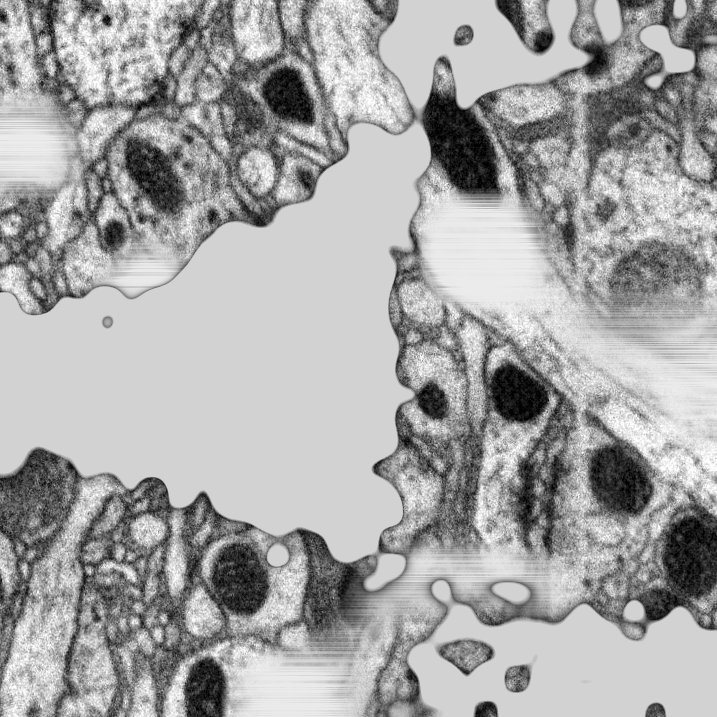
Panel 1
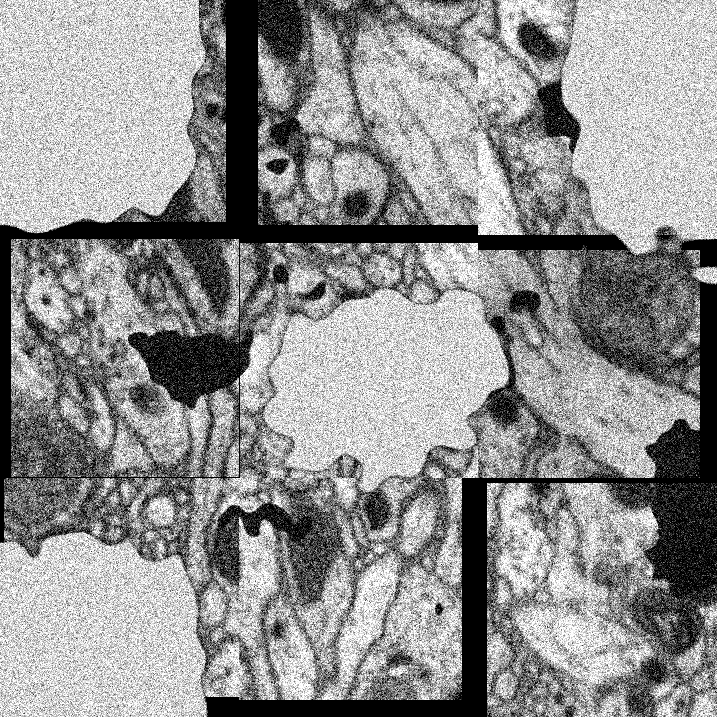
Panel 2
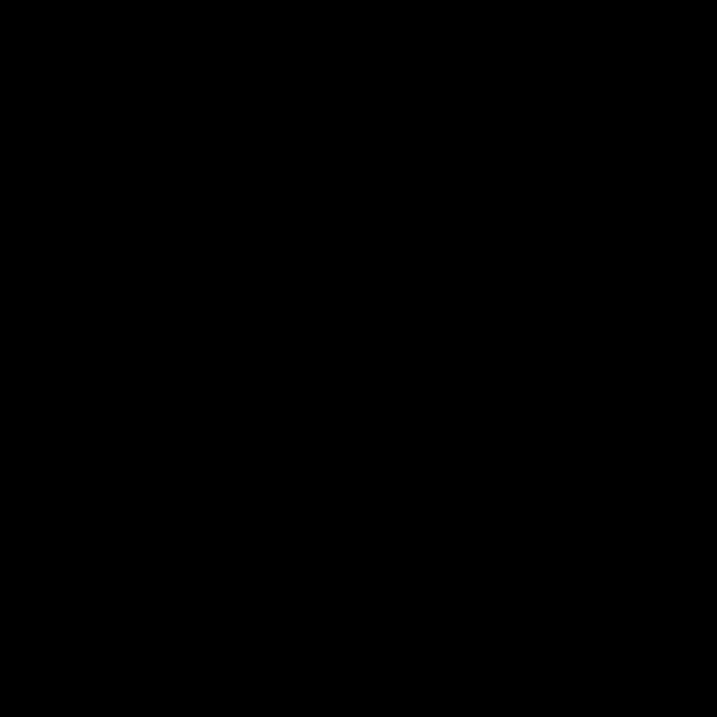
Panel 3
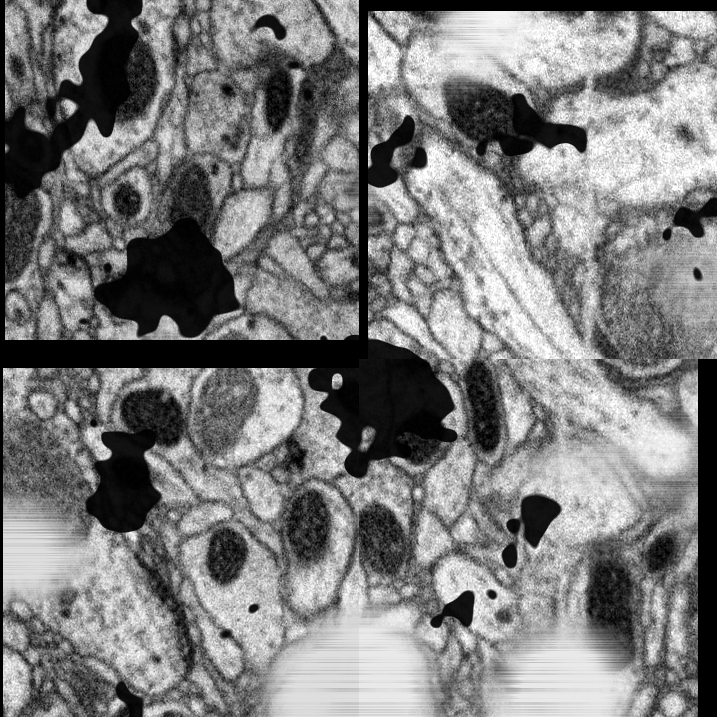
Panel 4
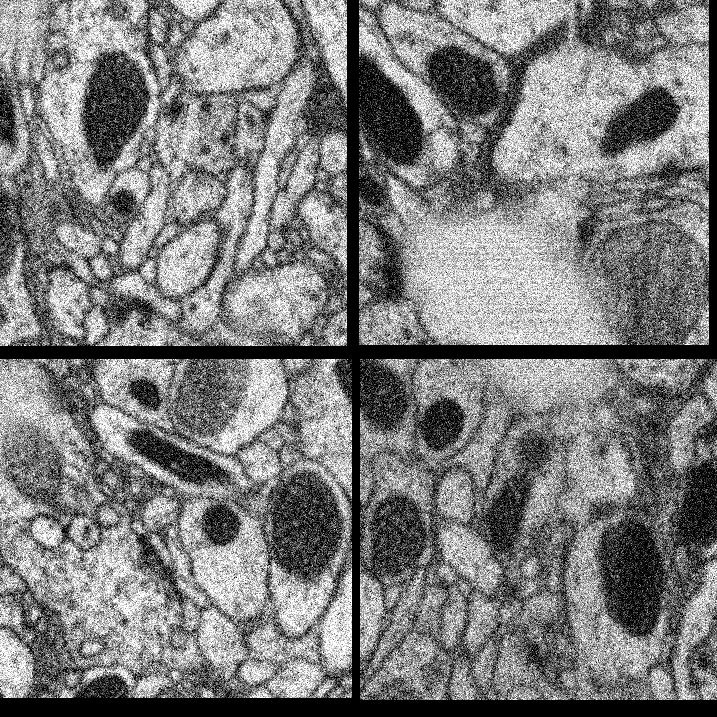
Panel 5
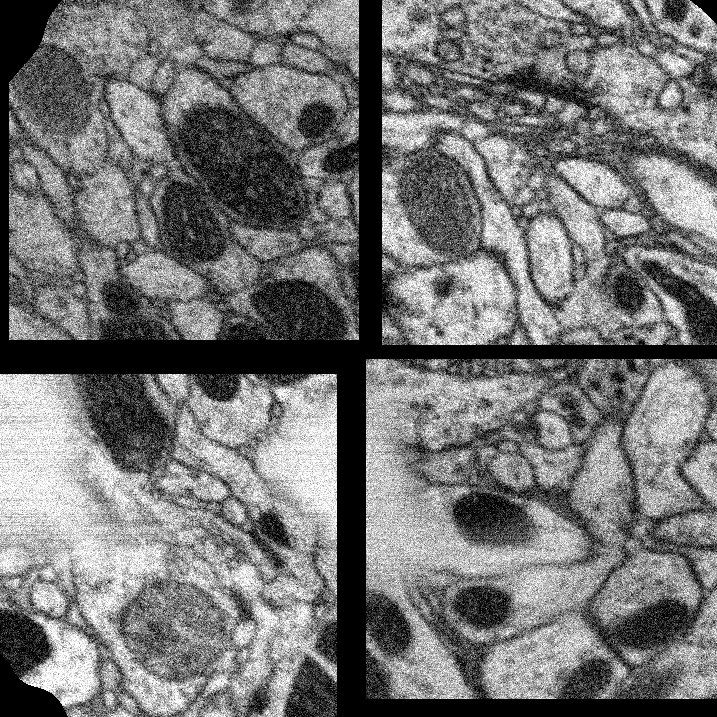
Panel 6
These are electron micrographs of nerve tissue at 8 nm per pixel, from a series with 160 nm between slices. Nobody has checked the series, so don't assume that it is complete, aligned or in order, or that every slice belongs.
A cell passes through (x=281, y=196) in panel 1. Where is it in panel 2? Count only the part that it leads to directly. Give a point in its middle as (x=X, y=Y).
(x=316, y=172)

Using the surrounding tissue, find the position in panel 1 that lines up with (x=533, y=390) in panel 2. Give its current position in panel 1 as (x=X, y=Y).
(x=551, y=380)

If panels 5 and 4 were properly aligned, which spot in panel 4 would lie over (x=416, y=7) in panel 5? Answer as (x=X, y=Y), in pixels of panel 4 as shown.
(x=433, y=31)

